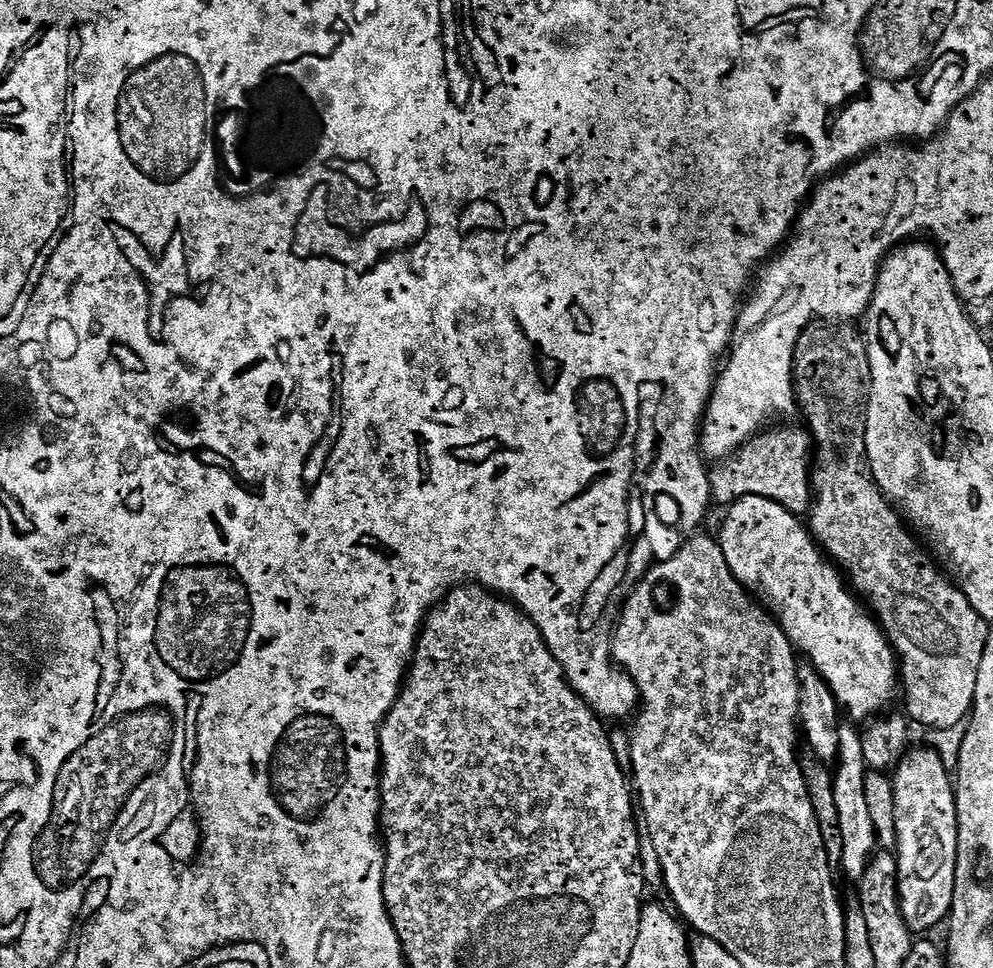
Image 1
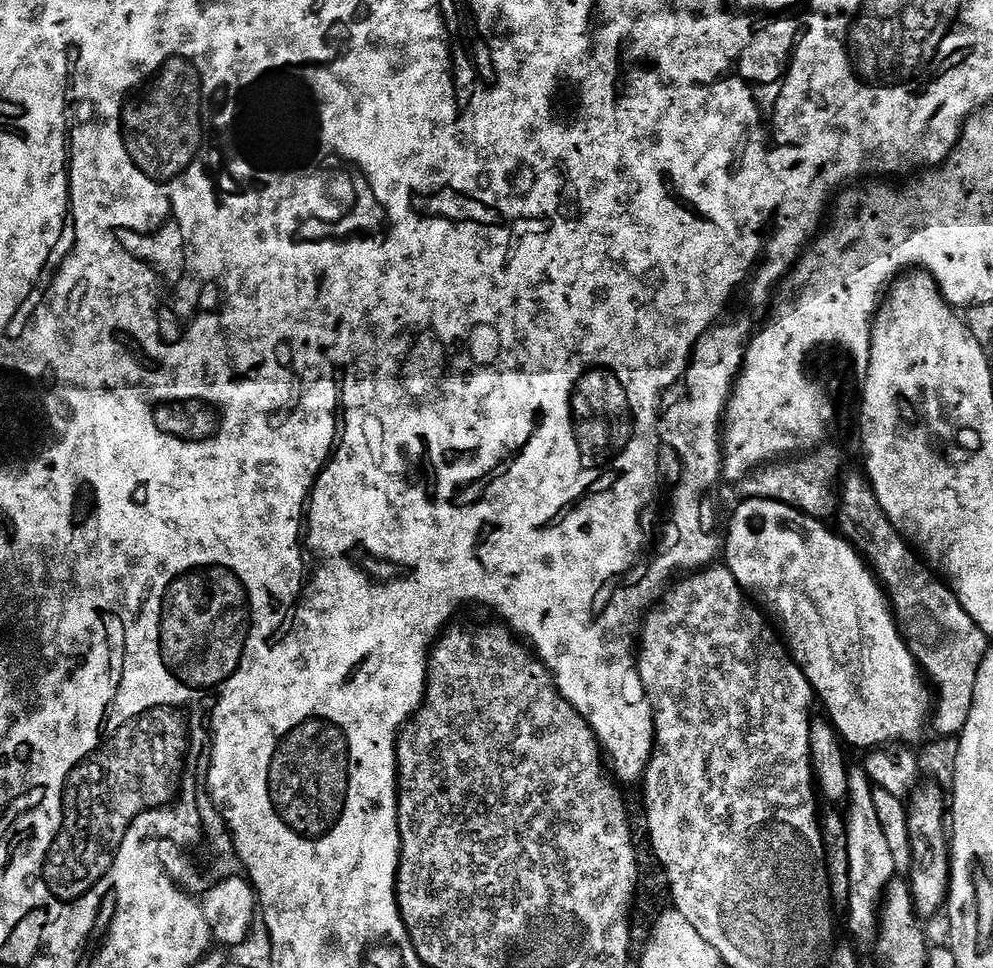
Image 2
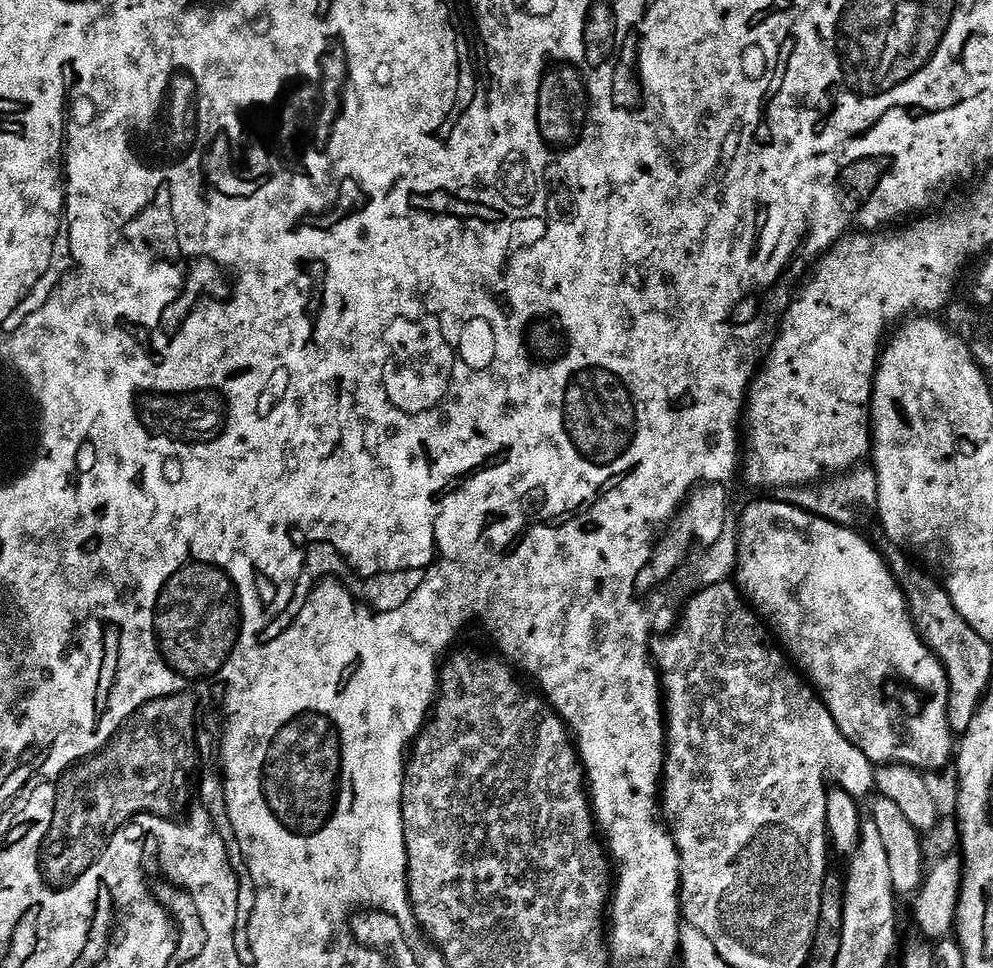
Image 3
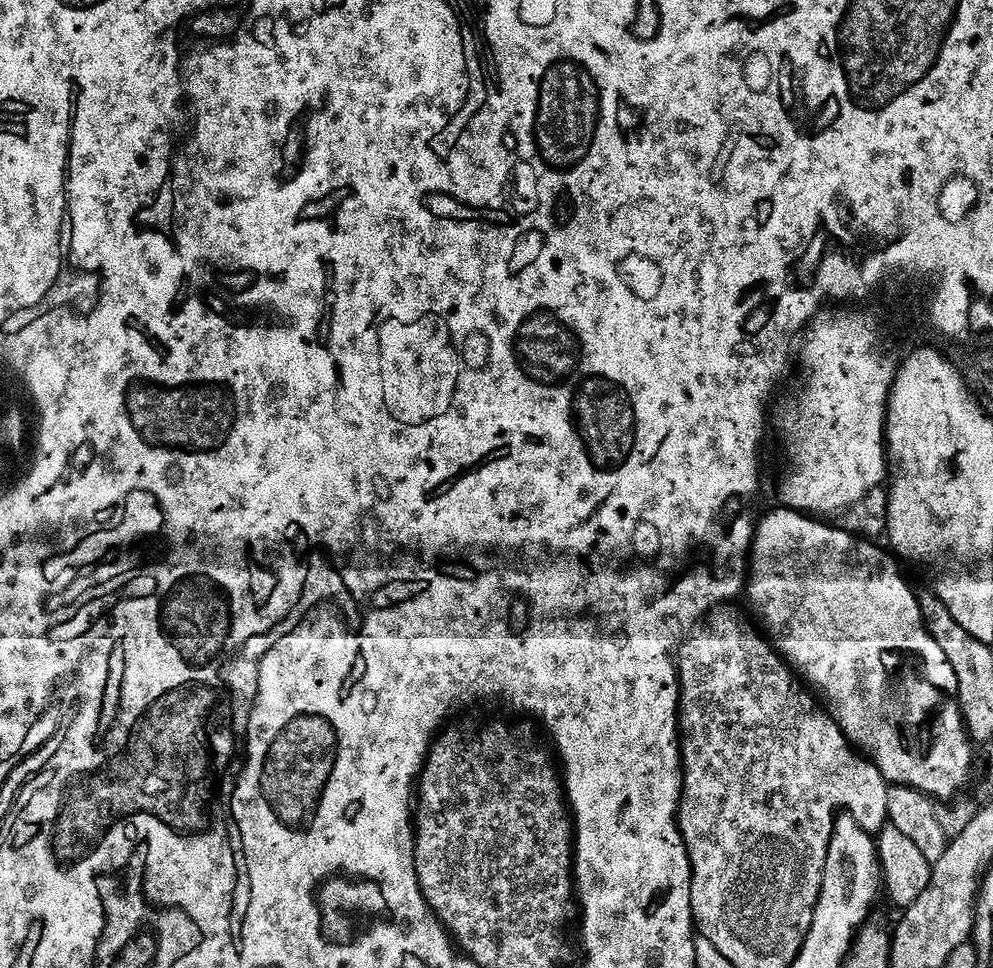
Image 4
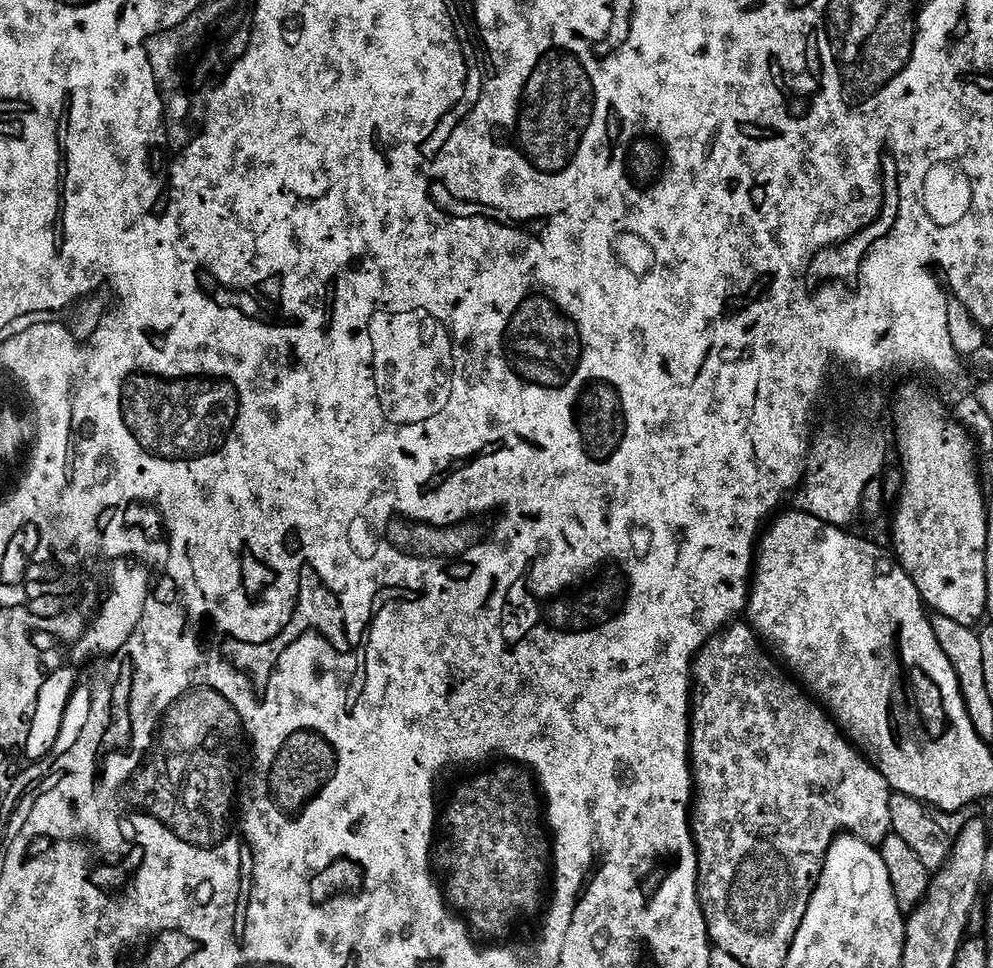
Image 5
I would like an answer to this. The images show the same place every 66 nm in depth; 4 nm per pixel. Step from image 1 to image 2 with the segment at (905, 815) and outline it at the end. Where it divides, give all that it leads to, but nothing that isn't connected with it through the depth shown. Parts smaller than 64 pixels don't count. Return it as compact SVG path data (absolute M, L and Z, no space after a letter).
M940 788L917 791L910 800L908 825L912 833L912 871L910 885L916 899L916 915L921 918L941 915L948 898L948 886L952 882L952 858L950 855L950 828L946 823L946 796Z

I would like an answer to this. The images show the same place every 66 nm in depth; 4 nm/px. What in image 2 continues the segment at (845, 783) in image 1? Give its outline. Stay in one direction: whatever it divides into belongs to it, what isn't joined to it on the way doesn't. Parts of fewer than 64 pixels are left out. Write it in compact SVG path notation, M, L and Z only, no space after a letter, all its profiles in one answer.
M863 767L851 769L848 777L848 798L846 801L846 821L848 824L848 853L850 854L850 902L846 919L859 950L873 949L879 939L879 910L883 894L888 884L897 875L894 857L890 855L890 845L886 842L886 833L882 830L882 821L878 819L878 810L874 807L874 785L864 773Z

